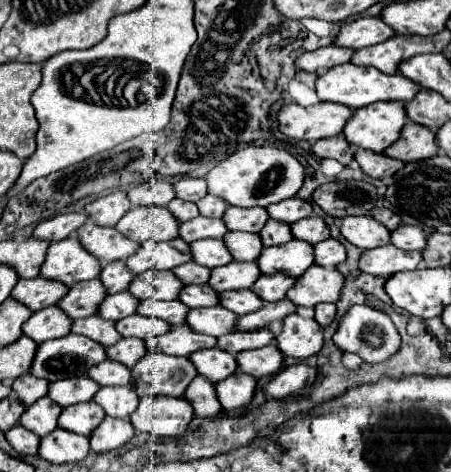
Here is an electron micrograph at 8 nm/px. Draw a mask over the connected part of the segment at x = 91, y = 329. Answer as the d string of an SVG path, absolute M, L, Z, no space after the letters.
M99 315L93 317L85 317L85 319L77 319L73 323L73 333L85 335L97 343L101 343L103 347L111 347L115 345L119 339L123 339L119 335L119 331L115 331L115 321L103 319Z

